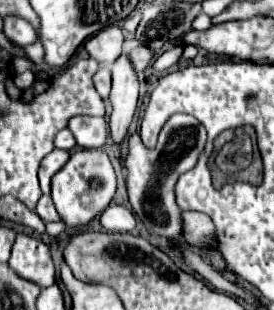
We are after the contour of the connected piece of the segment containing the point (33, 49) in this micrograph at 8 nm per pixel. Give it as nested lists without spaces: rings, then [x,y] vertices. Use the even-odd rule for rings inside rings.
[[[36,41],[34,45],[26,45],[26,47],[20,47],[22,51],[24,51],[24,55],[32,61],[32,63],[36,63],[36,65],[40,65],[42,63],[42,59],[44,59],[44,49],[42,49],[42,45]]]

